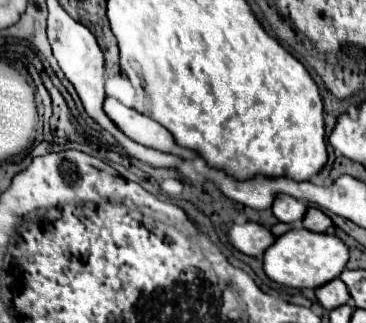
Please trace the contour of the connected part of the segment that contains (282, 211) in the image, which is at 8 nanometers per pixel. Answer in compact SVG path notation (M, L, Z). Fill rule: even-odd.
M278 195L272 205L274 217L282 223L294 223L294 221L302 219L306 215L306 209L308 209L308 205L304 201L298 201L288 195Z

